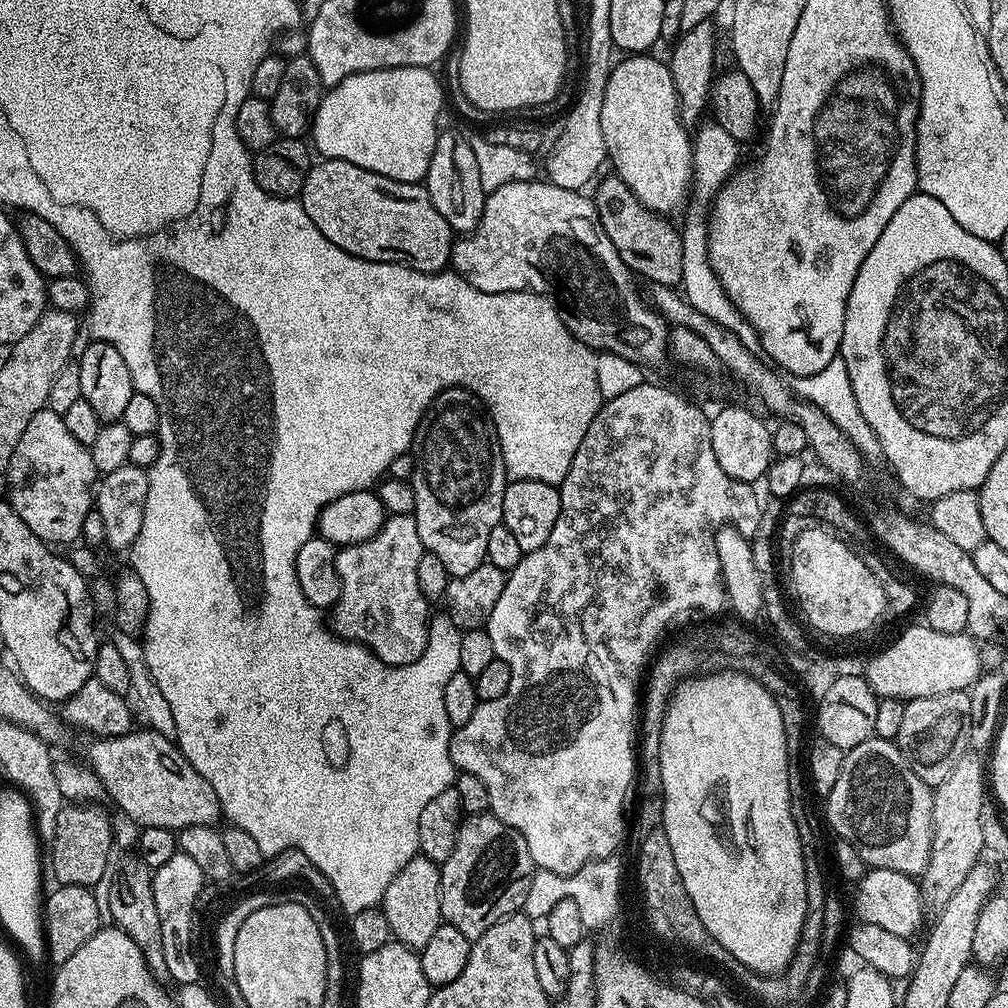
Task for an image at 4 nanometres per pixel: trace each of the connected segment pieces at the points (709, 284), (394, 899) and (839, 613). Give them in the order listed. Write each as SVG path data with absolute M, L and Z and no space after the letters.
M703 219L692 220L688 225L683 225L682 250L684 251L682 254L682 278L679 287L682 289L683 296L690 302L690 306L694 306L694 310L706 314L706 318L718 322L718 326L722 326L730 334L734 334L738 338L738 342L742 342L742 346L746 346L746 350L750 350L750 354L760 356L762 349L754 326L750 326L747 318L736 309L734 302L730 302L718 274L714 274L714 266L710 266L708 226Z
M416 855L406 862L398 874L386 886L386 894L382 901L382 910L386 914L386 922L390 922L393 937L406 947L419 950L430 942L434 930L442 923L440 918L440 865L430 858Z
M823 526L801 527L790 553L792 588L804 616L824 636L856 636L884 616L890 601L878 578L870 574L859 551L847 539Z

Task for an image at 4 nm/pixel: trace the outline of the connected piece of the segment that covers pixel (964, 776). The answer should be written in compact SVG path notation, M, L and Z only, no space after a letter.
M969 750L958 759L954 770L946 780L934 788L932 793L932 849L930 862L918 878L920 896L929 909L939 910L950 902L950 898L962 886L966 874L981 863L985 855L982 840L981 809L986 800L986 764L975 751Z

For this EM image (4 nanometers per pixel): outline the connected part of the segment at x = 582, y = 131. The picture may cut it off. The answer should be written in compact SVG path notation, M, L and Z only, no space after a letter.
M589 11L586 18L588 19L588 36L586 32L586 48L588 44L588 65L584 68L584 89L579 89L578 95L572 101L572 107L568 109L563 117L564 129L560 132L560 137L556 140L556 145L552 148L552 153L548 156L548 176L547 183L554 186L562 186L562 190L574 190L575 192L587 189L587 184L591 185L597 179L599 170L608 160L608 147L606 138L602 134L602 98L606 90L608 75L613 70L614 45L610 38L610 14L594 14Z

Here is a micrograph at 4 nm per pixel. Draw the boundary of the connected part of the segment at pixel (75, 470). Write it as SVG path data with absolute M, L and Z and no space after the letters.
M45 406L30 418L8 463L6 499L12 509L49 546L80 540L82 522L94 508L94 485L98 473L89 445L78 442L66 430L63 416Z

